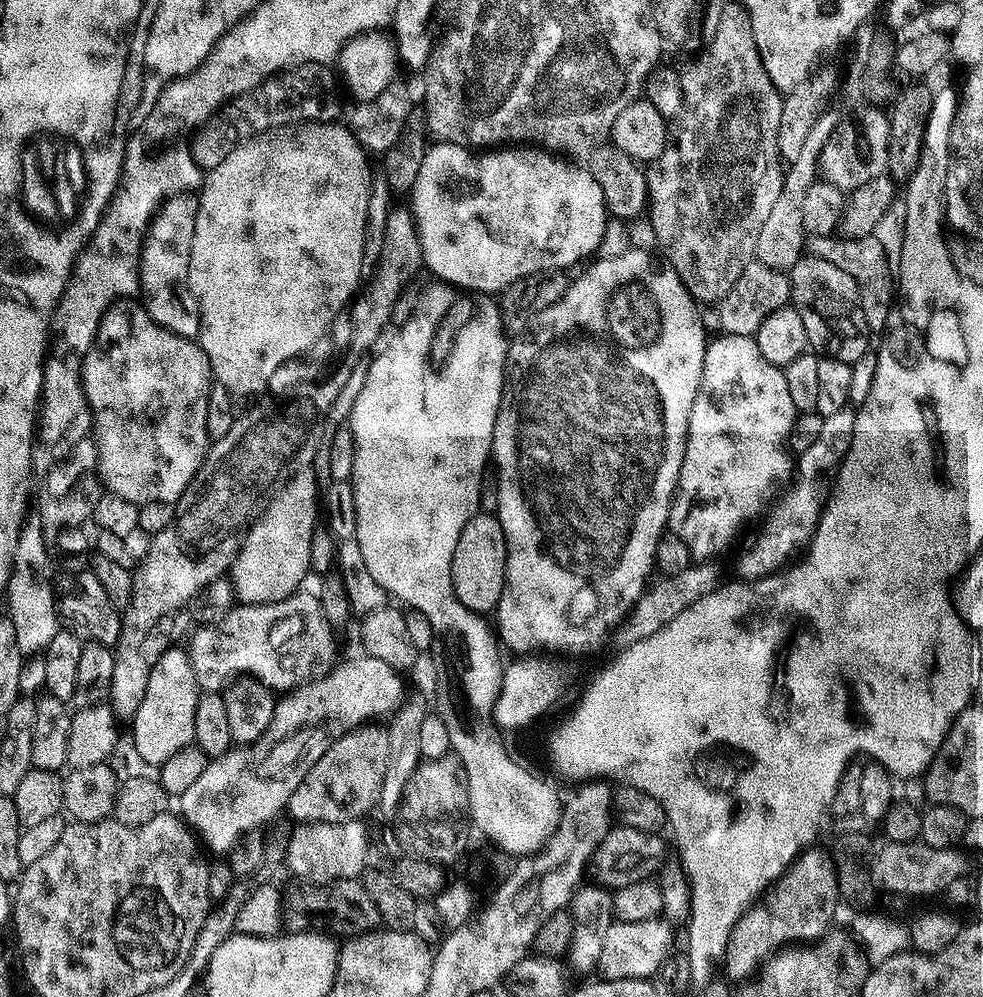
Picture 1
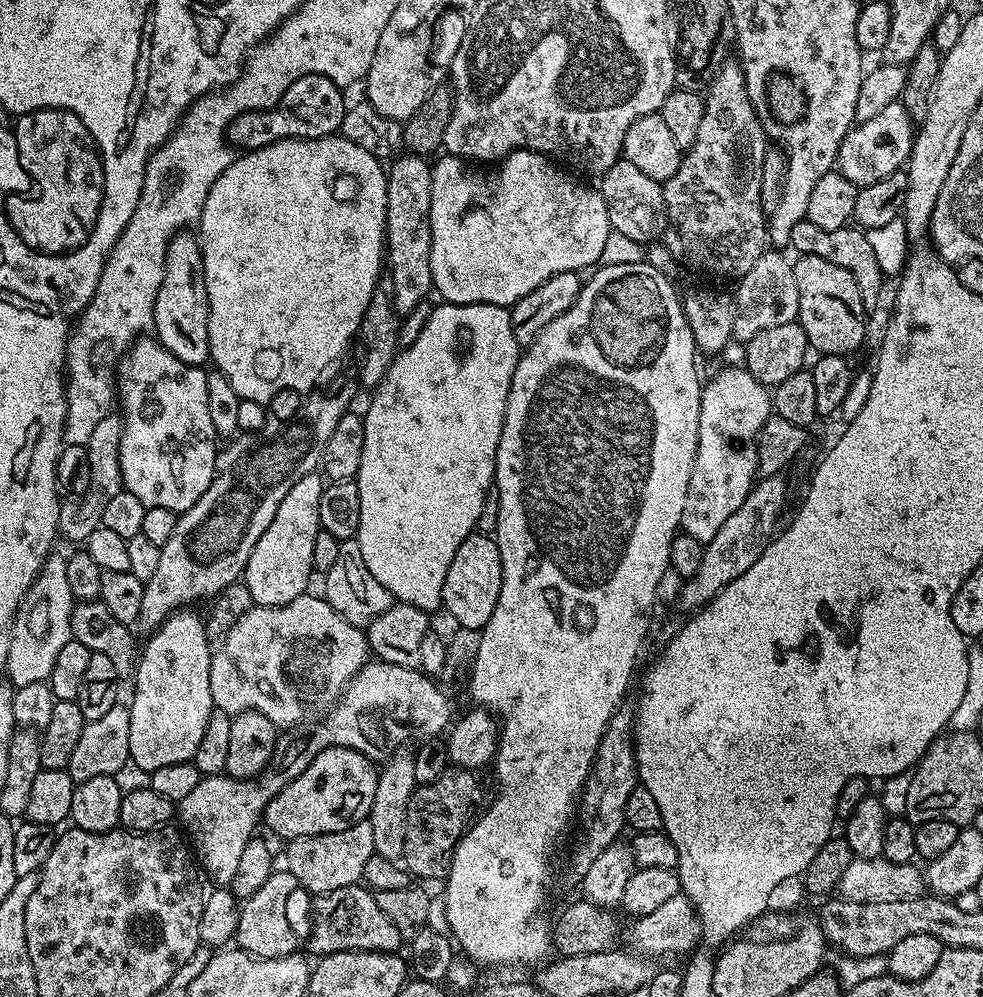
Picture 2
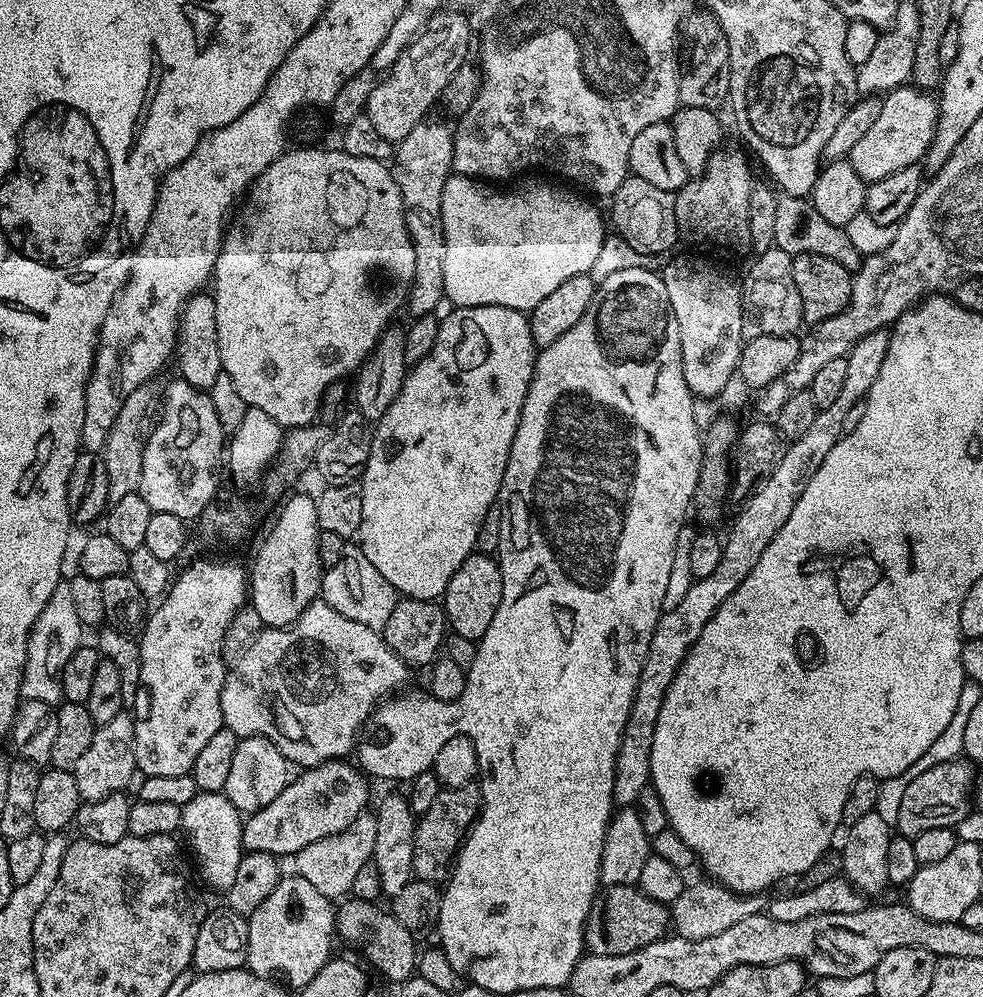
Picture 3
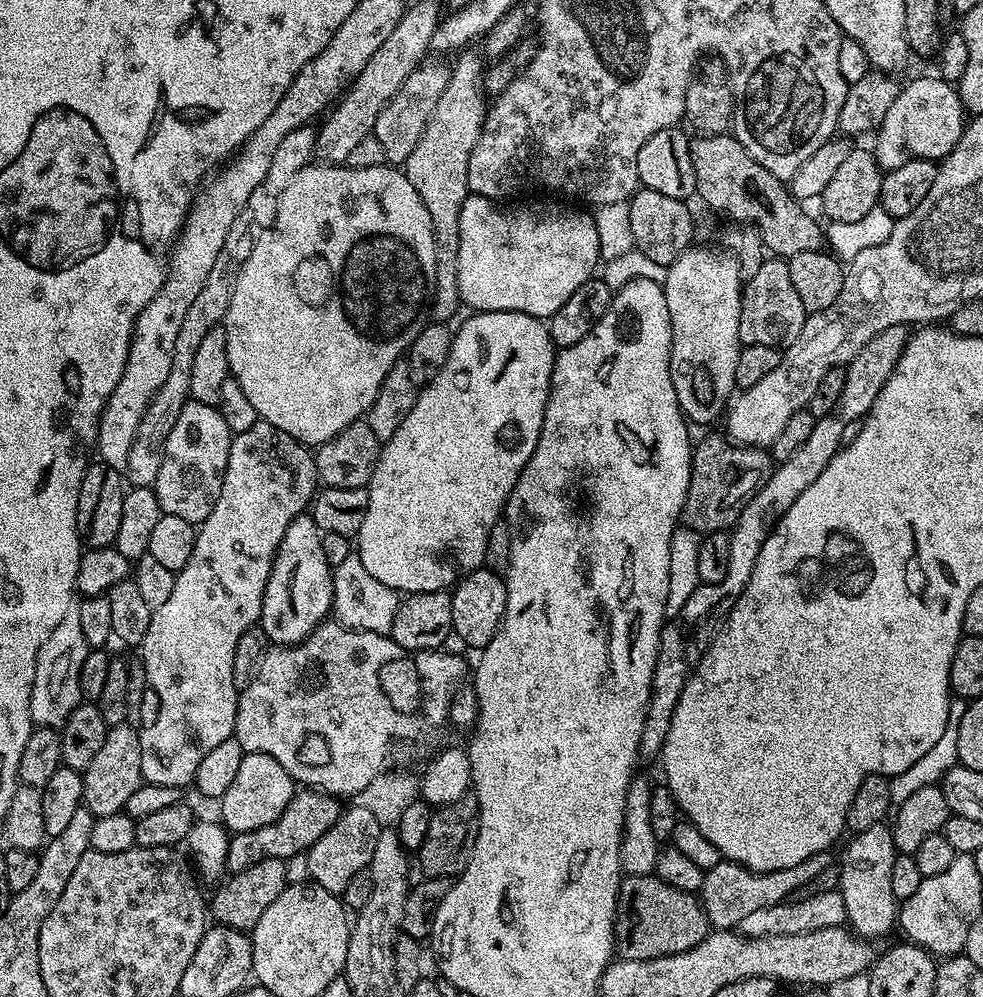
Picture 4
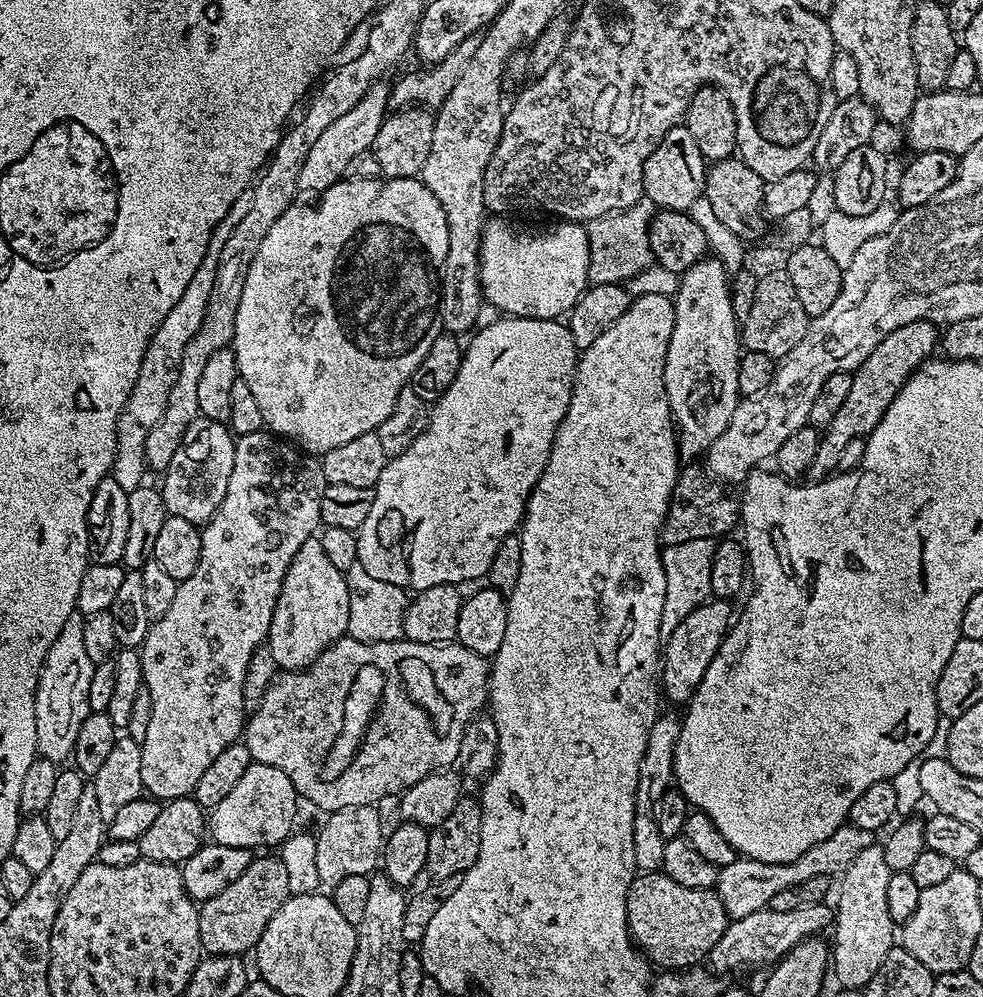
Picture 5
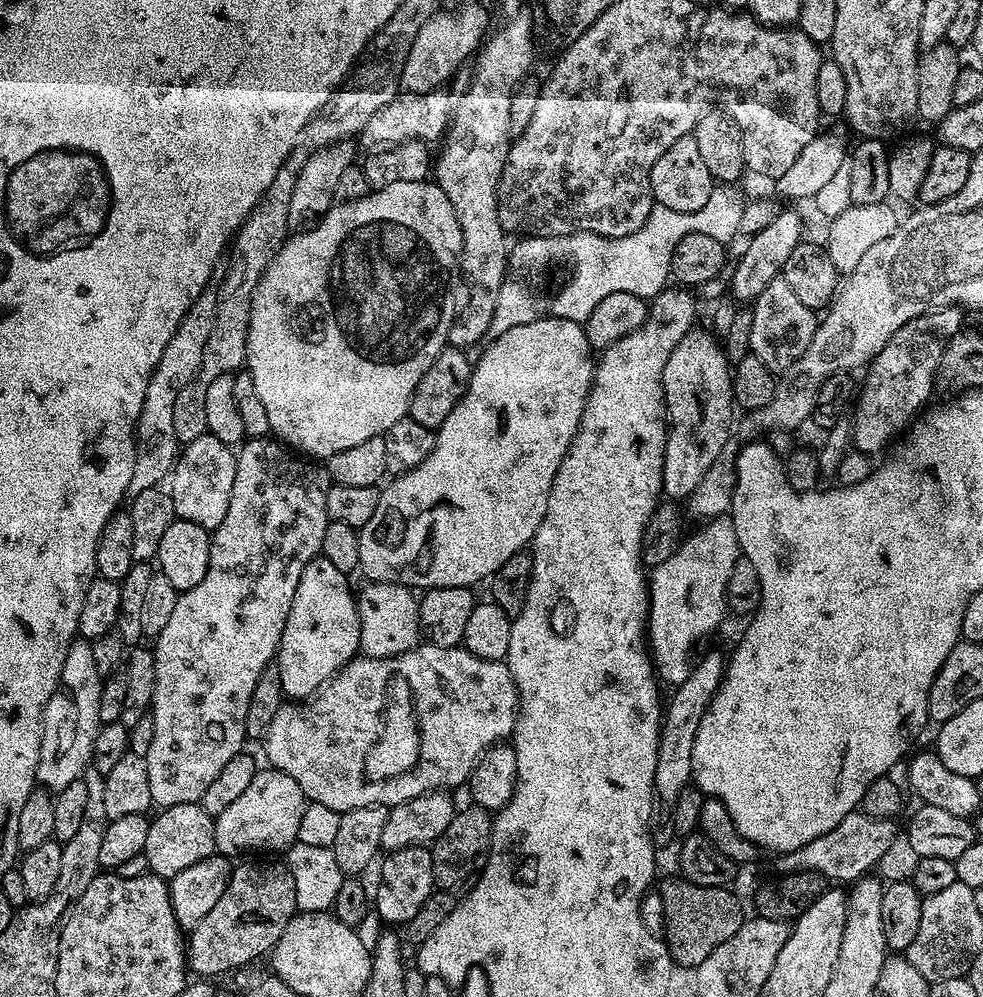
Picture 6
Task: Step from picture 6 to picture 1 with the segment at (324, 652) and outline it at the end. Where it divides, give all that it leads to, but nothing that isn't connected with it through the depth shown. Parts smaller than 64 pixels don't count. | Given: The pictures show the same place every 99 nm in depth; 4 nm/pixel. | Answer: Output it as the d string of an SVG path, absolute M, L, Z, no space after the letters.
M311 467L291 473L280 487L280 491L272 497L264 513L245 532L230 569L230 583L235 599L240 604L278 604L293 595L303 585L300 583L303 582L304 575L309 575L310 538L318 527L318 488L316 492L315 475L317 473Z

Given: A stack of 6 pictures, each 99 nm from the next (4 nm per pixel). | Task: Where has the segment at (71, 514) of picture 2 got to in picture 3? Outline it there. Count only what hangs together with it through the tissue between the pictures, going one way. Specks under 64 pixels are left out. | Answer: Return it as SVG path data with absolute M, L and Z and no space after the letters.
M145 386L134 390L126 398L118 418L111 427L102 449L102 457L108 474L108 501L118 502L127 494L134 493L139 489L142 476L142 454L145 442L149 434L158 423L158 409L162 404L162 396L159 391L155 392L152 386Z

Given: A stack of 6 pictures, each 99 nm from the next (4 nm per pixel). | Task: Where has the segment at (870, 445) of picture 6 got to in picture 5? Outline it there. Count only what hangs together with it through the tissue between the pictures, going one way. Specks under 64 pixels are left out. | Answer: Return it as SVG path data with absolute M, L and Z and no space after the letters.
M919 320L918 322L906 322L906 326L898 326L894 334L886 334L878 346L852 372L850 382L850 394L846 397L846 402L842 402L838 414L834 414L834 422L830 422L827 428L823 429L820 437L820 445L814 456L813 464L809 466L806 473L809 481L815 482L823 480L835 473L838 469L838 454L842 454L842 449L854 438L867 438L882 422L882 416L896 395L902 390L902 386L920 368L925 360L933 355L932 352L938 348L938 328L931 320Z

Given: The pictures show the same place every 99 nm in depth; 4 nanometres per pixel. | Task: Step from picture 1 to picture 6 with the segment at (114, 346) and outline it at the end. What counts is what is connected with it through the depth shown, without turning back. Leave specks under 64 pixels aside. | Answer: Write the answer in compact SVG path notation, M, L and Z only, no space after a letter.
M205 434L183 445L170 473L170 495L177 517L215 530L222 518L226 518L226 509L230 507L230 490L234 490L235 473L236 452L229 445L218 442L218 438Z

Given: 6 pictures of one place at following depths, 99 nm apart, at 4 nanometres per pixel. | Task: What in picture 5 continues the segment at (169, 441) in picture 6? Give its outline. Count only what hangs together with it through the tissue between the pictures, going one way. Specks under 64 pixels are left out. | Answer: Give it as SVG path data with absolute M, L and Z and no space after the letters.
M251 195L239 196L232 209L226 214L226 218L222 218L206 250L206 258L202 258L202 266L198 266L190 286L186 286L182 298L178 298L178 306L174 306L174 310L170 310L170 314L166 314L166 318L162 318L162 322L156 327L152 341L148 344L146 354L142 358L142 370L138 370L134 390L130 390L130 398L118 418L116 460L112 464L110 473L110 477L128 493L145 483L144 472L146 473L148 468L147 458L144 456L147 435L150 434L152 428L160 424L162 414L166 410L166 402L170 402L170 390L174 390L174 382L178 382L182 354L188 343L194 338L194 334L198 334L198 326L202 326L204 321L204 315L210 302L210 290L214 290L214 278L218 270L222 246L226 246L226 238L230 238L234 226L238 226L246 210L250 210L251 201Z

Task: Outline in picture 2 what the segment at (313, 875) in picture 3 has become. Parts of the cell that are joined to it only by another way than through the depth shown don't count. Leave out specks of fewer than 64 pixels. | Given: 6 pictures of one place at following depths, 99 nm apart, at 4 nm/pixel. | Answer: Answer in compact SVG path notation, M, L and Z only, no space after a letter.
M368 819L360 820L350 830L338 830L334 834L318 834L317 836L303 836L297 840L287 841L288 864L286 871L294 874L297 885L311 894L329 892L330 890L342 890L342 886L359 884L364 879L366 862L374 855L374 834L370 831Z

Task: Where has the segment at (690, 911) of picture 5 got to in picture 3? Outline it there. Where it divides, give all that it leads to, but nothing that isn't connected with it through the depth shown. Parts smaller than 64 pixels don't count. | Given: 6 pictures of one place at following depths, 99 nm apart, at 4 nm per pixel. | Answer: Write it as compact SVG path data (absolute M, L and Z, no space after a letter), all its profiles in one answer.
M614 884L603 889L602 895L592 903L584 923L584 946L591 955L634 954L650 942L663 940L670 928L670 908L654 902L636 884Z

